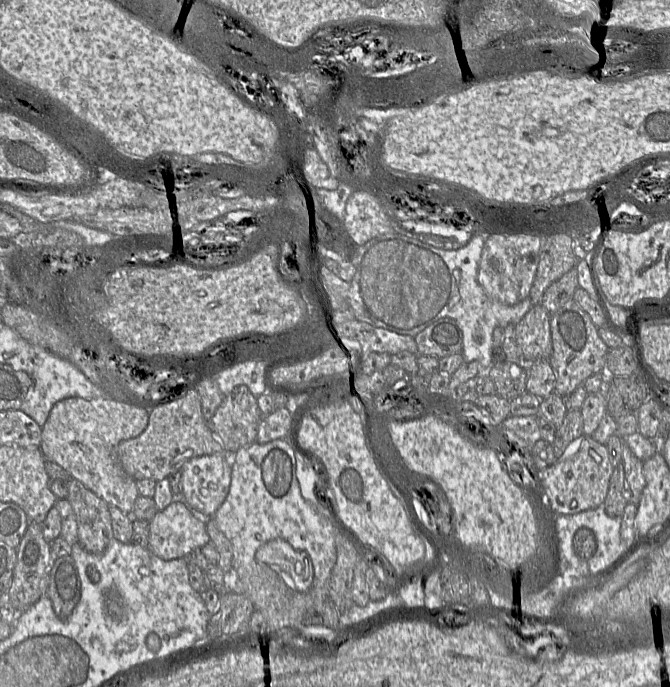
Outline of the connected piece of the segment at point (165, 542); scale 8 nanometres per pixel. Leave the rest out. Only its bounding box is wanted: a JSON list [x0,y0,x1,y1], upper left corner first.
[148,500,209,560]

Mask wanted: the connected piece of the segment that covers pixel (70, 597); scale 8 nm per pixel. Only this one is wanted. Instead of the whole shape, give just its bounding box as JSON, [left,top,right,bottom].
[46,555,81,620]

